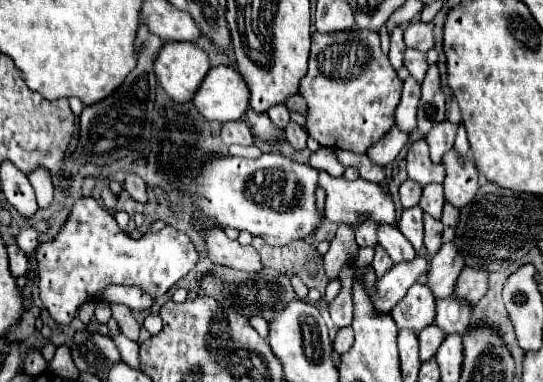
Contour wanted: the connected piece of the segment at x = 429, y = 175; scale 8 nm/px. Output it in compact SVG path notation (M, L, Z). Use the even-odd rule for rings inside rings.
M416 140L410 144L406 154L406 170L408 170L408 178L422 186L444 180L444 166L432 164L428 156L426 140Z

